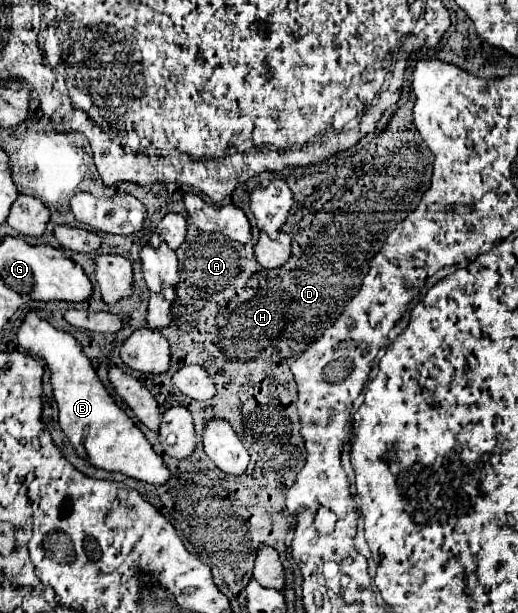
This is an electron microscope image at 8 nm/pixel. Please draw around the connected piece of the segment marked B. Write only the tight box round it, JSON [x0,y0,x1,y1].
[17,311,171,485]

